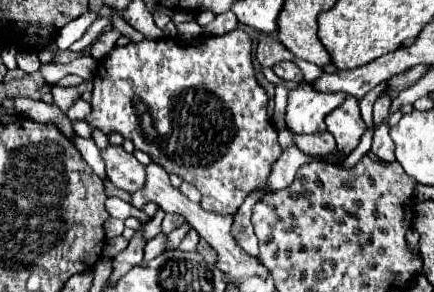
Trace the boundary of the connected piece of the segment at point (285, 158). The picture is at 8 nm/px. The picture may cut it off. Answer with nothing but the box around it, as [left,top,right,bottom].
[264,148,324,190]

